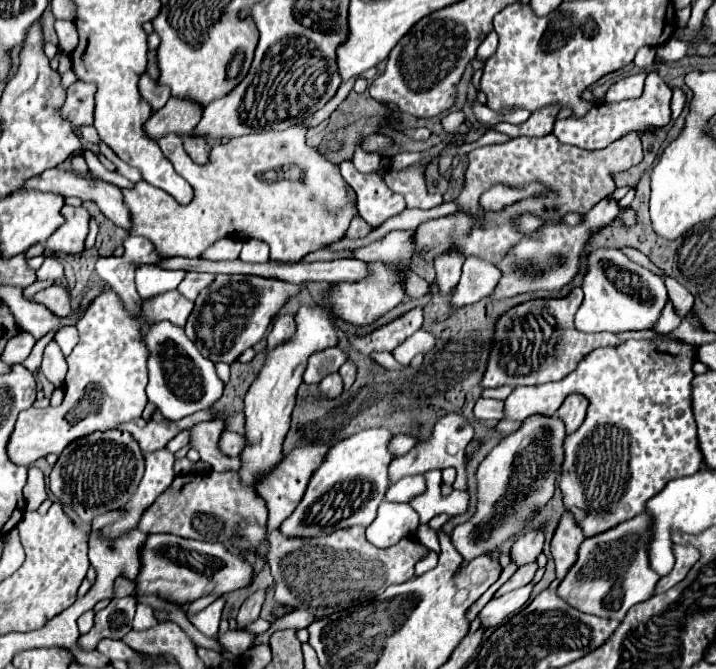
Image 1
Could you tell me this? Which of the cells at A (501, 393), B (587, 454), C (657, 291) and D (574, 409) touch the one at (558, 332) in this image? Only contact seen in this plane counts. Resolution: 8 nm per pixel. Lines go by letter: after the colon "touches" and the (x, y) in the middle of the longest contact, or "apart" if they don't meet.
A: touches (499, 387)
B: touches (572, 370)
C: touches (583, 331)
D: apart

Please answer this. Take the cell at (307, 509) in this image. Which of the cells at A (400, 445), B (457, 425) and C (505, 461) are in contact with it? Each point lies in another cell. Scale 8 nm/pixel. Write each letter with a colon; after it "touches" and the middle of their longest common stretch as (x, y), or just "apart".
A: touches (390, 448)
B: touches (389, 470)
C: apart

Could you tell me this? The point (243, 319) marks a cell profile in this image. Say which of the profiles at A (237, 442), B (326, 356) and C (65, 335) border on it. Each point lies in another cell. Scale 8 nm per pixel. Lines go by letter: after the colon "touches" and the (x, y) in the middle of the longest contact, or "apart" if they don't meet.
A: apart
B: apart
C: apart

